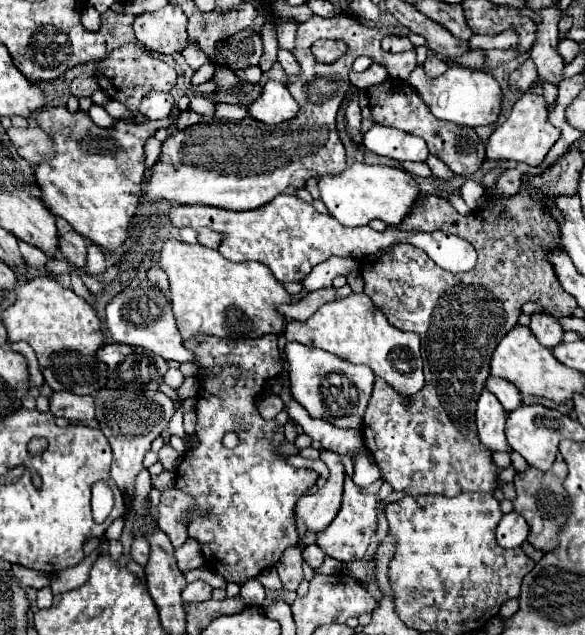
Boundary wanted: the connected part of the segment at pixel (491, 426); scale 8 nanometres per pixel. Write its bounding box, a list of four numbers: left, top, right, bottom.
[476,391,512,453]

